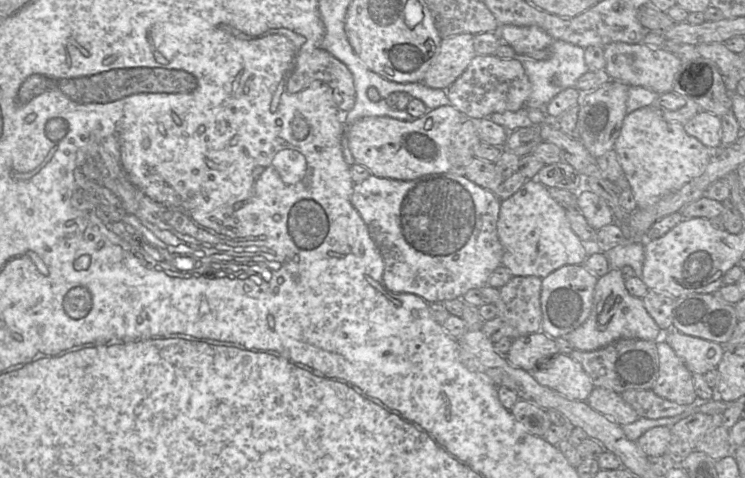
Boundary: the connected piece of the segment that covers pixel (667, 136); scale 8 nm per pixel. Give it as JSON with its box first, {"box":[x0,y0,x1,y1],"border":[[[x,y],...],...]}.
{"box":[614,105,715,209],"border":[[[654,105],[627,114],[614,144],[639,209],[652,206],[665,195],[702,175],[715,149],[689,135],[681,123],[666,120]]]}

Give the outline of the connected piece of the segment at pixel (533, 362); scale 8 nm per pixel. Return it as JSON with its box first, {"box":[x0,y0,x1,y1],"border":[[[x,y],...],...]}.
{"box":[505,331,559,373],"border":[[[539,331],[515,338],[505,357],[513,366],[532,373],[539,368],[540,362],[558,353],[559,349],[555,340]]]}

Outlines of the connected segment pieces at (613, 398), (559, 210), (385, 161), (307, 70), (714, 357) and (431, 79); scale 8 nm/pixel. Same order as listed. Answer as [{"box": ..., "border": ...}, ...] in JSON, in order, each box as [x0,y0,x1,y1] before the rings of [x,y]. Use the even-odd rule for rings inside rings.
[{"box":[586,387,639,426],"border":[[[594,387],[586,403],[620,426],[631,424],[639,419],[636,411],[622,399],[620,394],[605,388]]]},{"box":[497,178,588,279],"border":[[[537,178],[527,179],[524,185],[514,195],[504,201],[501,201],[500,213],[497,222],[497,232],[500,243],[503,247],[502,265],[508,268],[513,276],[536,276],[543,279],[564,265],[581,265],[588,257],[586,248],[583,246],[582,241],[571,228],[566,216],[566,210],[553,199],[548,188],[538,182]]]},{"box":[344,104,467,181],"border":[[[451,104],[429,110],[424,116],[413,121],[387,116],[365,117],[352,125],[345,125],[344,137],[356,163],[366,167],[371,175],[410,181],[453,170],[449,161],[449,147],[464,118],[467,117]]]},{"box":[287,47,356,113],"border":[[[322,47],[299,53],[287,86],[299,91],[315,82],[323,82],[331,87],[342,113],[347,113],[354,107],[356,91],[352,73]]]},{"box":[662,329,725,374],"border":[[[676,329],[663,330],[662,338],[684,362],[692,374],[702,374],[717,369],[725,348],[723,345],[685,335]]]},{"box":[422,34,477,90],"border":[[[459,34],[442,39],[439,52],[422,82],[430,88],[447,90],[477,55],[473,40],[472,34]]]}]

